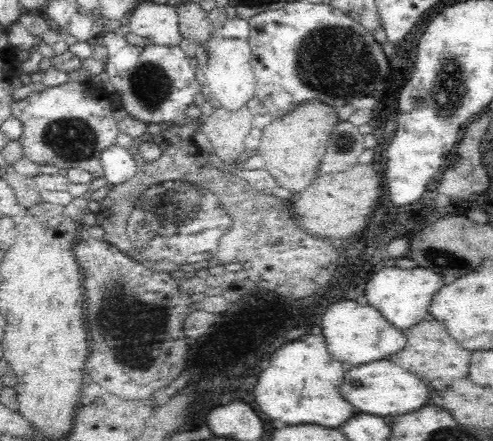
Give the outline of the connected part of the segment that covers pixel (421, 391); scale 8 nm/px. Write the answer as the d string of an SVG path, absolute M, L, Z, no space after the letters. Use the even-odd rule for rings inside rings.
M378 359L369 364L352 368L344 374L346 380L342 384L342 396L362 413L389 418L392 416L414 412L428 404L430 388L412 372L402 370L402 367L392 364L388 359ZM356 380L356 386L354 386Z

